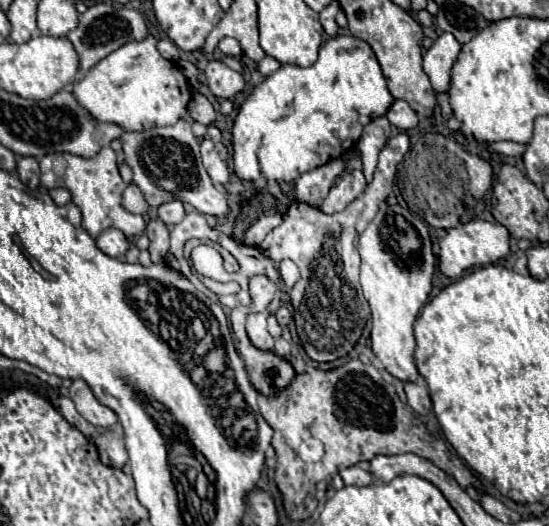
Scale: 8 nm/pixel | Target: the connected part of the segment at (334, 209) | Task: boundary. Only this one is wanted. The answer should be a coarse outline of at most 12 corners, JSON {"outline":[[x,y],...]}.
{"outline":[[361,171],[345,173],[329,191],[323,213],[339,213],[365,189]]}

